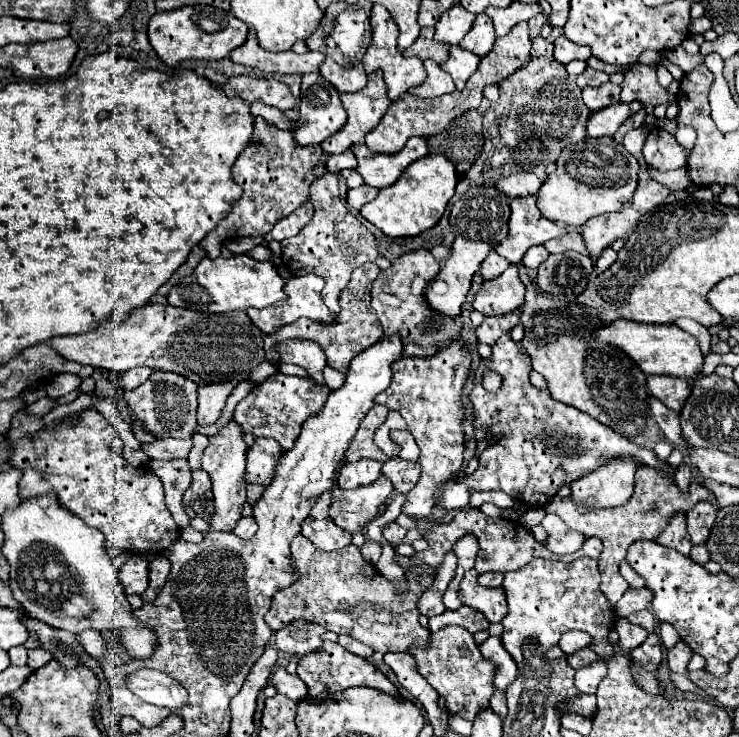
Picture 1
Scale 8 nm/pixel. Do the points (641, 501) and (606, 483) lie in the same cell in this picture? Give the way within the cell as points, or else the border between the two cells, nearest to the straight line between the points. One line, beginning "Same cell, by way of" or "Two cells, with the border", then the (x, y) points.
Two cells, with the border (571, 496), (576, 504), (581, 504), (582, 506), (598, 508), (623, 506), (633, 496), (634, 476), (639, 465)

